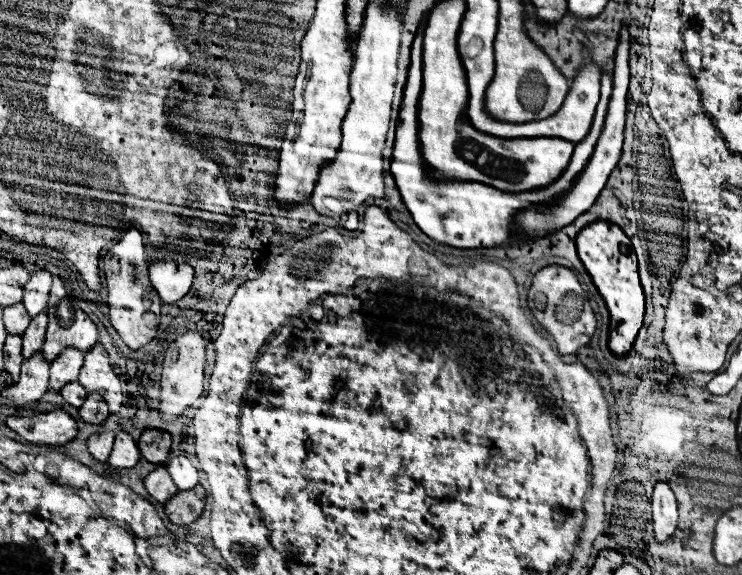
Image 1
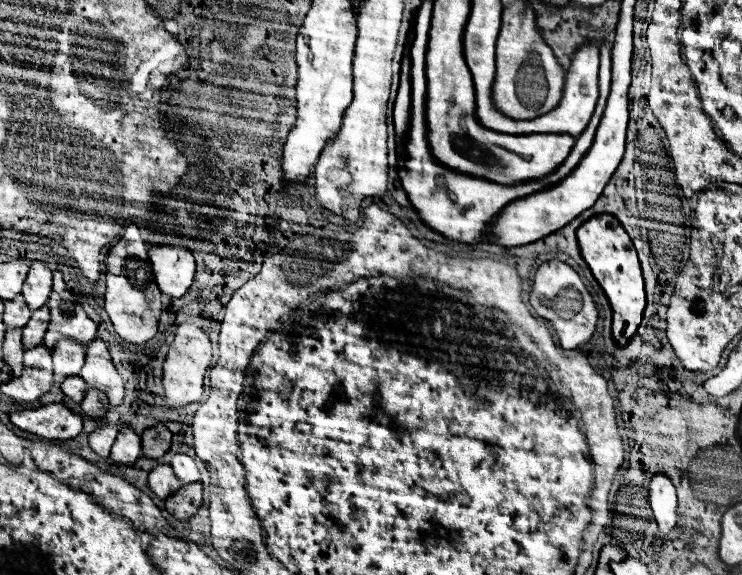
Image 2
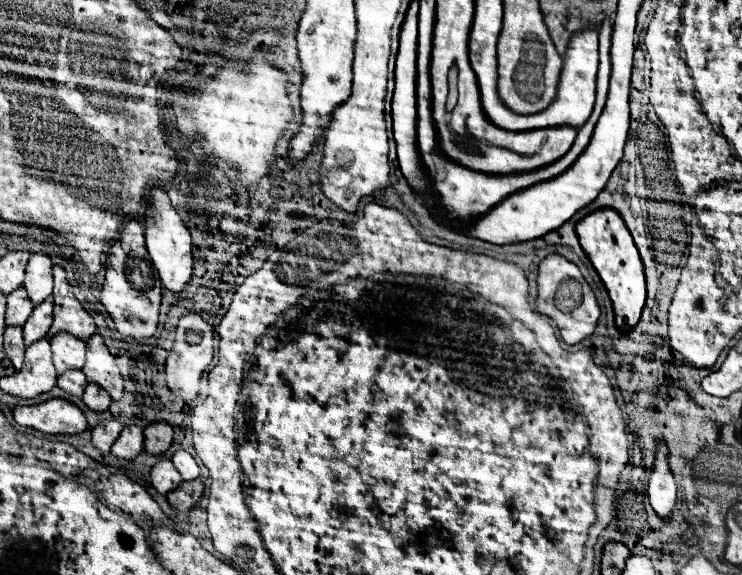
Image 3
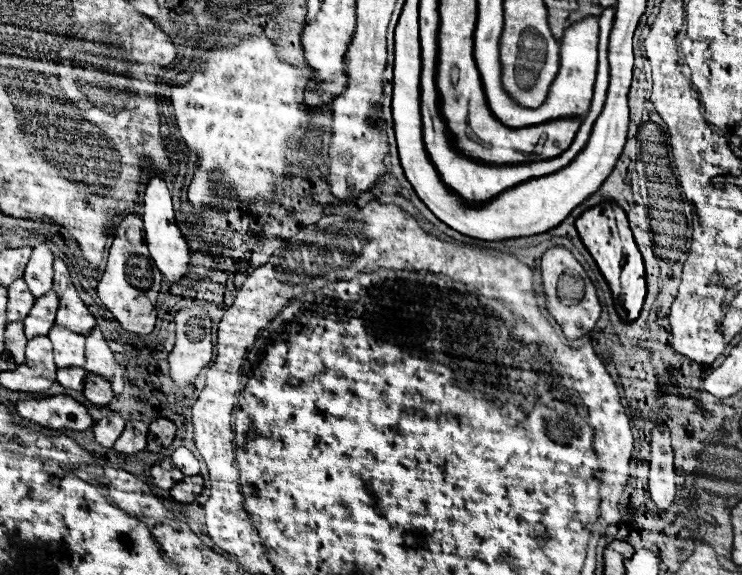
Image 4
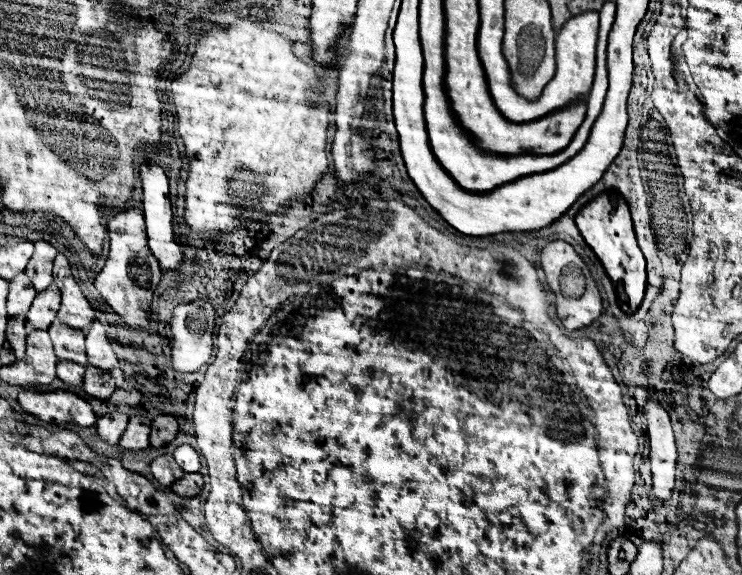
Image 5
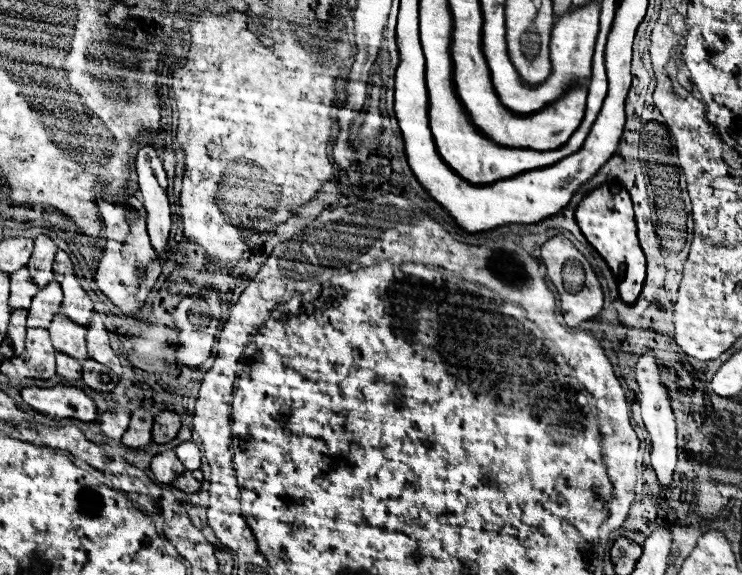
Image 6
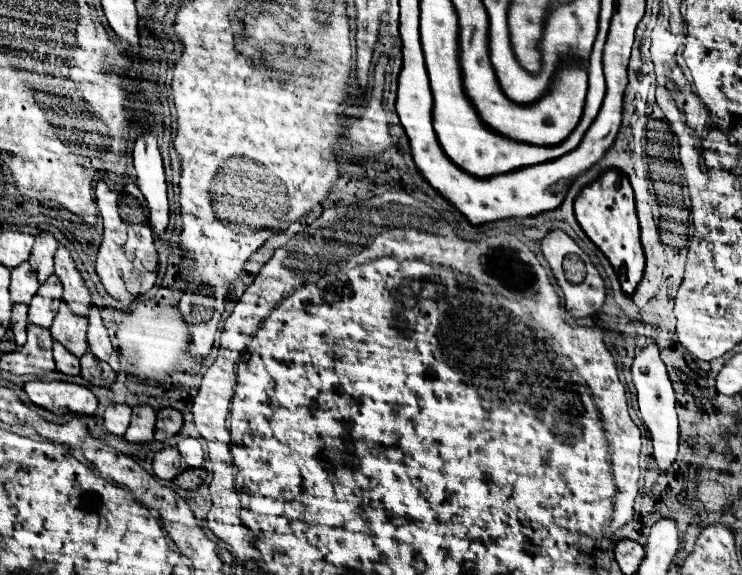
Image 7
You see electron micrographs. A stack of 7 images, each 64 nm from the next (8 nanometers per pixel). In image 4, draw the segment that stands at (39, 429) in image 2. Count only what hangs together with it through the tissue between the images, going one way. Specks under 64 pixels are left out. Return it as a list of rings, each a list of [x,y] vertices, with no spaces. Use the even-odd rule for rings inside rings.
[[[64,394],[38,398],[38,400],[36,398],[18,400],[16,408],[22,418],[28,418],[52,430],[62,430],[62,428],[88,430],[94,424],[86,406]]]

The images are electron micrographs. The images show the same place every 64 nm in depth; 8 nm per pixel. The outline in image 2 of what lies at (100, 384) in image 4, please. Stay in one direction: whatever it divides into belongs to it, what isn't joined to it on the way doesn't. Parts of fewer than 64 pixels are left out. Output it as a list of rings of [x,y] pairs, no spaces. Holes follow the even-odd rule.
[[[90,388],[82,400],[82,412],[90,418],[104,418],[110,404],[104,392],[98,392],[96,388]]]

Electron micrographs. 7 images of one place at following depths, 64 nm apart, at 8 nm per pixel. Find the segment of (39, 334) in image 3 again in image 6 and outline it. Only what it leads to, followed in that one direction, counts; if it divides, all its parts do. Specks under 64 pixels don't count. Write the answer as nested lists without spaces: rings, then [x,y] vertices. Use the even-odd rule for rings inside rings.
[[[58,282],[46,284],[40,288],[40,292],[34,296],[32,306],[28,310],[28,326],[30,328],[48,328],[54,314],[58,314],[62,304],[62,288]]]

